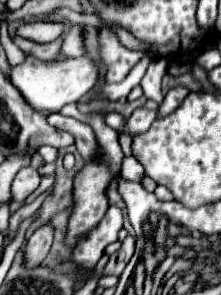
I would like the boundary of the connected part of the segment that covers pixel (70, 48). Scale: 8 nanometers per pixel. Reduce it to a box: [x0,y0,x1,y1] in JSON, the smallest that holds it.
[61,26,83,58]

